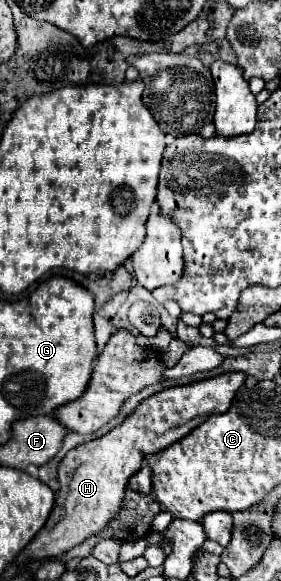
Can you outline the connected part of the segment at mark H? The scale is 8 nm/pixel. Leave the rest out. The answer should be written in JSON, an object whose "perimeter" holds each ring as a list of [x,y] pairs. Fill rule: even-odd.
{"perimeter":[[[228,373],[192,385],[164,389],[142,401],[122,425],[118,425],[104,437],[68,451],[58,467],[60,489],[56,493],[54,509],[42,531],[20,553],[16,563],[20,565],[22,561],[30,559],[62,555],[72,547],[80,545],[84,539],[98,535],[120,509],[128,479],[140,471],[142,459],[180,441],[192,429],[190,423],[194,423],[194,427],[198,425],[198,417],[212,417],[228,411],[234,393],[242,383],[244,377],[240,373]]]}

